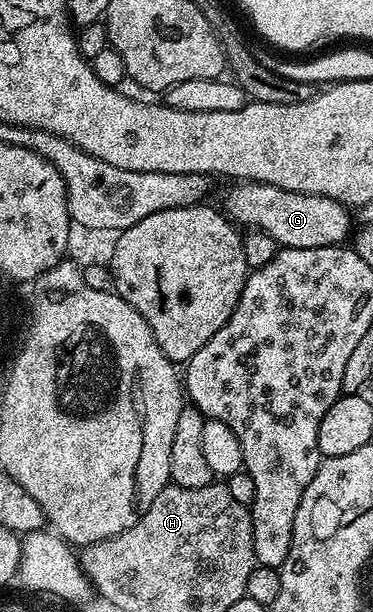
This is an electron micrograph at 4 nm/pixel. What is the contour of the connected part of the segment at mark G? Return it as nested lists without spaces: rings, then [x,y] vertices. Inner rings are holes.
[[[240,180],[229,186],[232,187],[224,194],[223,213],[237,227],[268,234],[276,241],[277,247],[326,248],[343,243],[353,233],[349,207],[338,200],[313,194],[295,194],[265,182]]]

